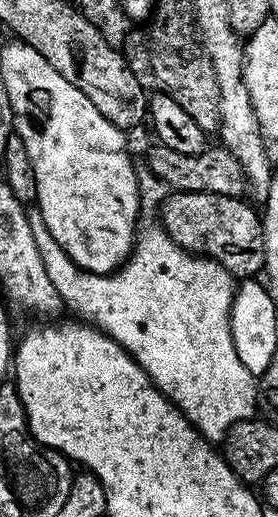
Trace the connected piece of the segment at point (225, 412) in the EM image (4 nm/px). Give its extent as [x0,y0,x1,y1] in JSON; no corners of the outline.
[28,211,259,438]

